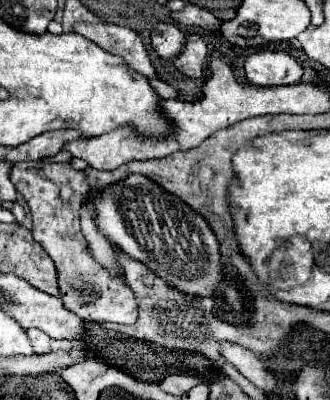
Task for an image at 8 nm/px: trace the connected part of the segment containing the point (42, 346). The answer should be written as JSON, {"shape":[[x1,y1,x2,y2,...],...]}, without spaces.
{"shape":[[30,328,30,330,26,330,26,334,28,334,28,340,30,340,36,354,50,352,50,338,44,332,40,332,36,328]]}

